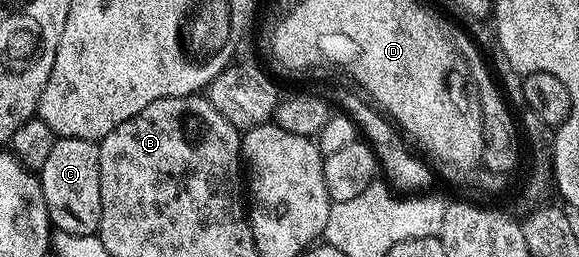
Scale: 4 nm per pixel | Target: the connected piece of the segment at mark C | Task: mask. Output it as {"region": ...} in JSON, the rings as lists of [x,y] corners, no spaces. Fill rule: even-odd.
{"region":[[[66,136],[54,143],[47,162],[39,170],[41,192],[45,195],[45,204],[49,207],[49,216],[53,219],[57,232],[66,232],[68,236],[92,236],[101,226],[101,171],[99,170],[100,147],[94,141],[80,140]]]}

